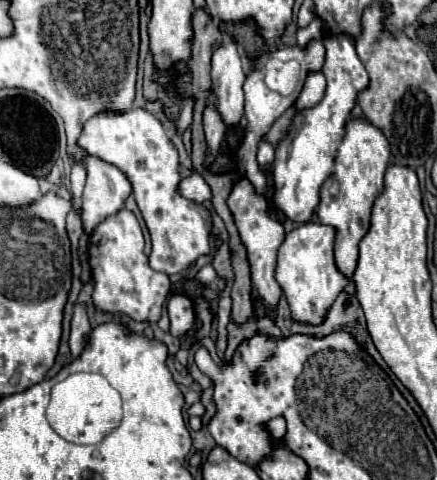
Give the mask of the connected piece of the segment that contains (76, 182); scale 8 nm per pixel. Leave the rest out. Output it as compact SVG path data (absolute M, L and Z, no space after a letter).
M74 164L74 166L72 166L72 174L70 174L70 190L72 190L72 198L80 198L80 196L82 196L84 180L86 180L86 170L82 168L82 164Z

